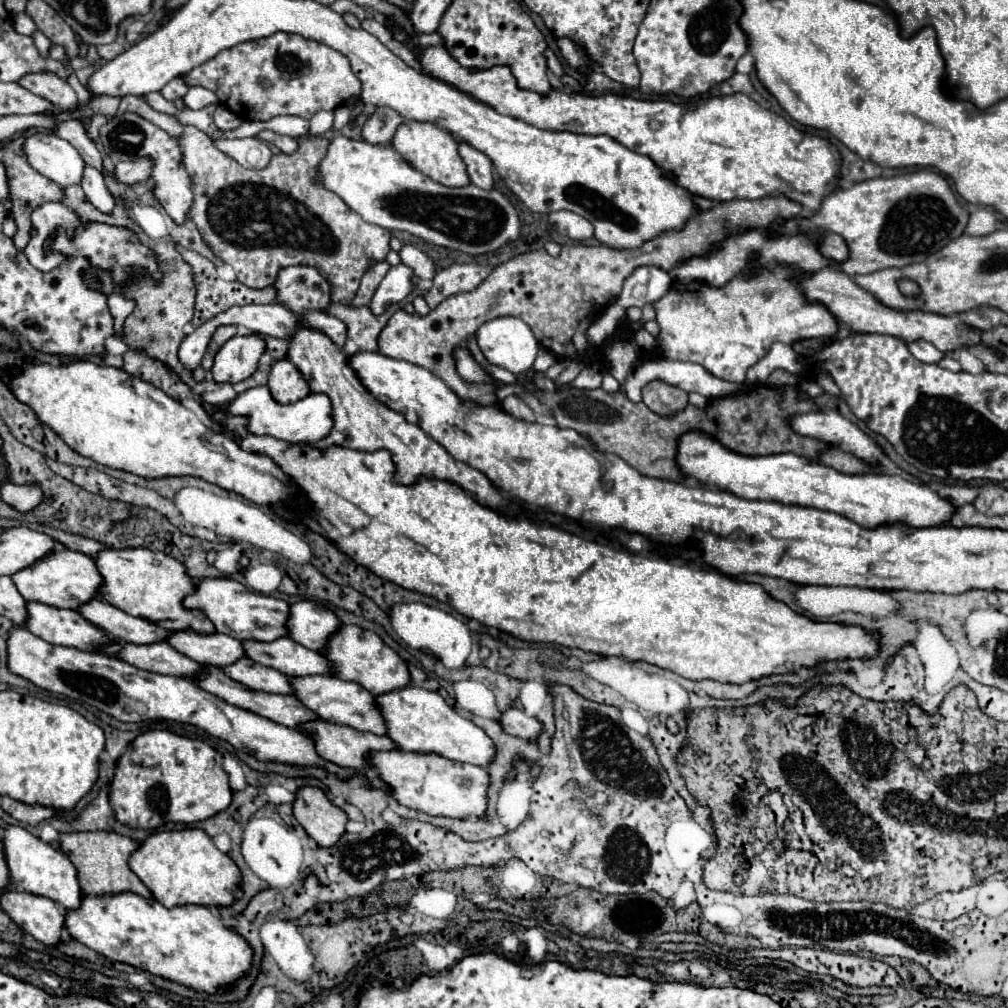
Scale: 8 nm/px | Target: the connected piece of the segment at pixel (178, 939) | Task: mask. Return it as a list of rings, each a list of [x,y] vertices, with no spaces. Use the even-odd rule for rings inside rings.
[[[134,892],[102,894],[102,896],[84,894],[76,910],[66,910],[64,926],[74,940],[86,944],[88,948],[96,950],[98,954],[110,960],[132,964],[140,970],[168,978],[172,982],[184,984],[200,992],[216,992],[218,988],[226,988],[228,984],[232,984],[236,978],[244,974],[244,970],[250,966],[252,960],[252,948],[246,944],[242,936],[238,936],[234,930],[226,928],[220,922],[220,916],[214,908],[196,906],[196,904],[164,908],[158,900],[142,898]]]

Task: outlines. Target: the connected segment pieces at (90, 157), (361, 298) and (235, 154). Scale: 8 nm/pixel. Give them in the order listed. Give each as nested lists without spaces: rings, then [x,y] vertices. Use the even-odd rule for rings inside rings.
[[[68,120],[68,122],[62,122],[56,130],[56,134],[64,140],[68,140],[78,152],[80,156],[84,158],[86,164],[102,170],[102,156],[98,152],[98,148],[94,148],[94,142],[88,140],[86,132],[84,132],[84,124],[80,120]]]
[[[388,262],[374,264],[374,266],[366,272],[366,276],[362,278],[360,290],[358,290],[358,294],[356,294],[356,298],[352,300],[350,306],[356,306],[356,308],[360,308],[360,306],[368,306],[370,300],[372,300],[372,296],[374,296],[374,292],[376,292],[376,288],[378,288],[378,284],[380,284],[382,278],[386,276],[388,268],[390,268]]]
[[[218,138],[218,140],[212,140],[212,142],[218,150],[222,150],[230,158],[238,160],[238,164],[242,164],[244,168],[260,170],[270,162],[270,156],[272,156],[270,146],[262,140],[258,140],[258,138],[240,138],[240,140]]]

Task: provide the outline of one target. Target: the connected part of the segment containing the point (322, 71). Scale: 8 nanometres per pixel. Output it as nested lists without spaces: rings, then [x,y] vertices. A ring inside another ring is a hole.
[[[286,32],[236,44],[182,74],[182,80],[188,86],[204,86],[216,92],[222,106],[248,120],[270,120],[282,114],[310,120],[314,112],[334,110],[350,96],[360,94],[360,80],[350,70],[346,56],[334,48]]]

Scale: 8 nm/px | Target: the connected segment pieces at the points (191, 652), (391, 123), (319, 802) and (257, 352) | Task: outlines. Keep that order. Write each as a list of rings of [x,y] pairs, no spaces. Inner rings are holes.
[[[192,628],[174,630],[170,632],[166,642],[180,654],[192,658],[194,662],[214,664],[218,668],[224,668],[244,656],[244,648],[240,640],[226,634],[218,634],[218,632],[200,634]]]
[[[376,108],[376,112],[362,126],[362,138],[374,146],[386,146],[402,122],[404,118],[392,108]]]
[[[302,786],[294,800],[294,818],[308,832],[318,846],[330,846],[338,842],[346,826],[346,814],[334,806],[328,796],[316,786]]]
[[[260,334],[234,336],[230,338],[214,358],[212,374],[216,382],[236,384],[250,378],[260,362],[260,356],[266,352],[266,340]]]

